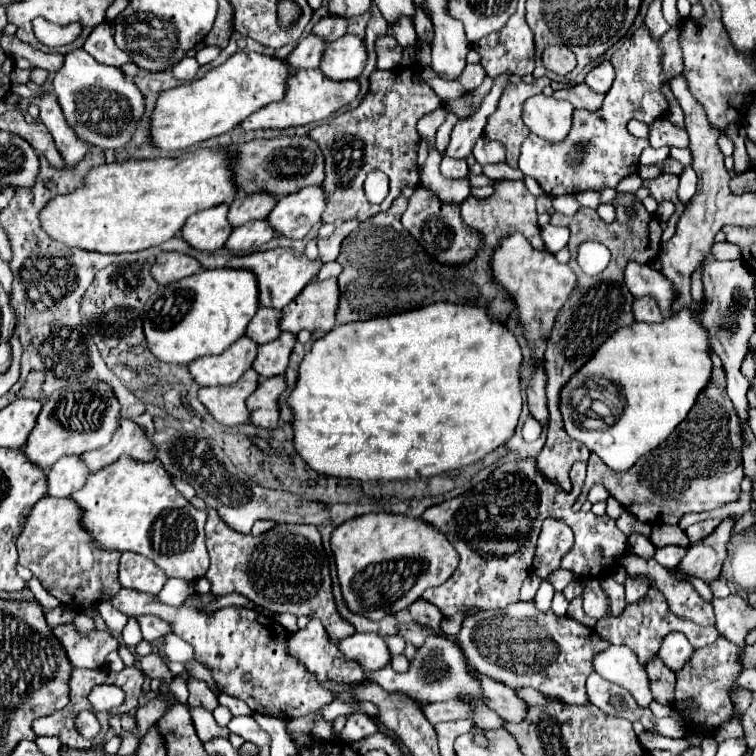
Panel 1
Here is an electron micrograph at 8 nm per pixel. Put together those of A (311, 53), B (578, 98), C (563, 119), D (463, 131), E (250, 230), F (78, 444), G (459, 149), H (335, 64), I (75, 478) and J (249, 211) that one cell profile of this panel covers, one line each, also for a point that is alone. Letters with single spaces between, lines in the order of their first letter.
A
B
C
D G
E
F
H
I
J

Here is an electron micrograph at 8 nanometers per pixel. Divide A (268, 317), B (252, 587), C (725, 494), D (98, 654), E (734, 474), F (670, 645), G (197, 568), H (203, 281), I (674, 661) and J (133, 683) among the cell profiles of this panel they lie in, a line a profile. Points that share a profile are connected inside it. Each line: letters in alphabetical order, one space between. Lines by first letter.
A
B
C E
D
F I
G
H
J

